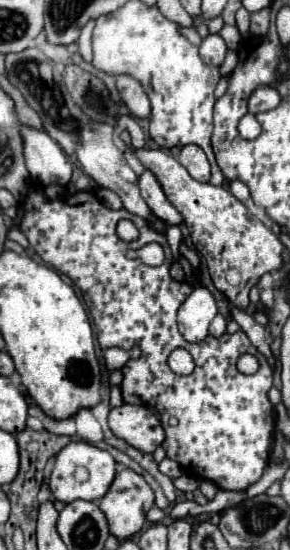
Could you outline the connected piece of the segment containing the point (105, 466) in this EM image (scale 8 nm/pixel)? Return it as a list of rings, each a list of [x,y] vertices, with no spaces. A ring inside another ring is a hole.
[[[73,441],[67,447],[63,447],[55,457],[55,467],[51,473],[51,491],[53,491],[53,497],[63,503],[71,503],[77,499],[97,501],[109,491],[113,477],[115,477],[115,461],[107,451],[97,449],[95,445],[89,445],[85,441]],[[79,467],[85,467],[89,473],[89,477],[85,481],[75,479],[75,473]]]

